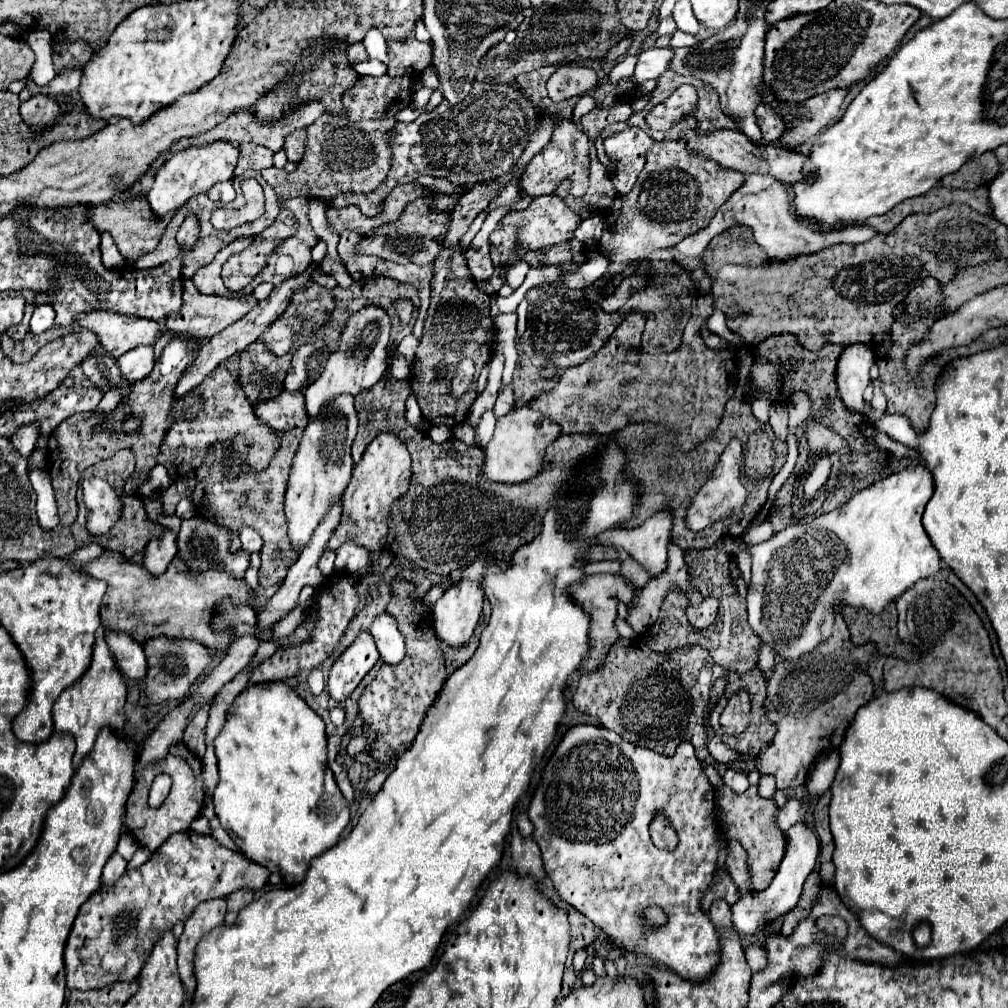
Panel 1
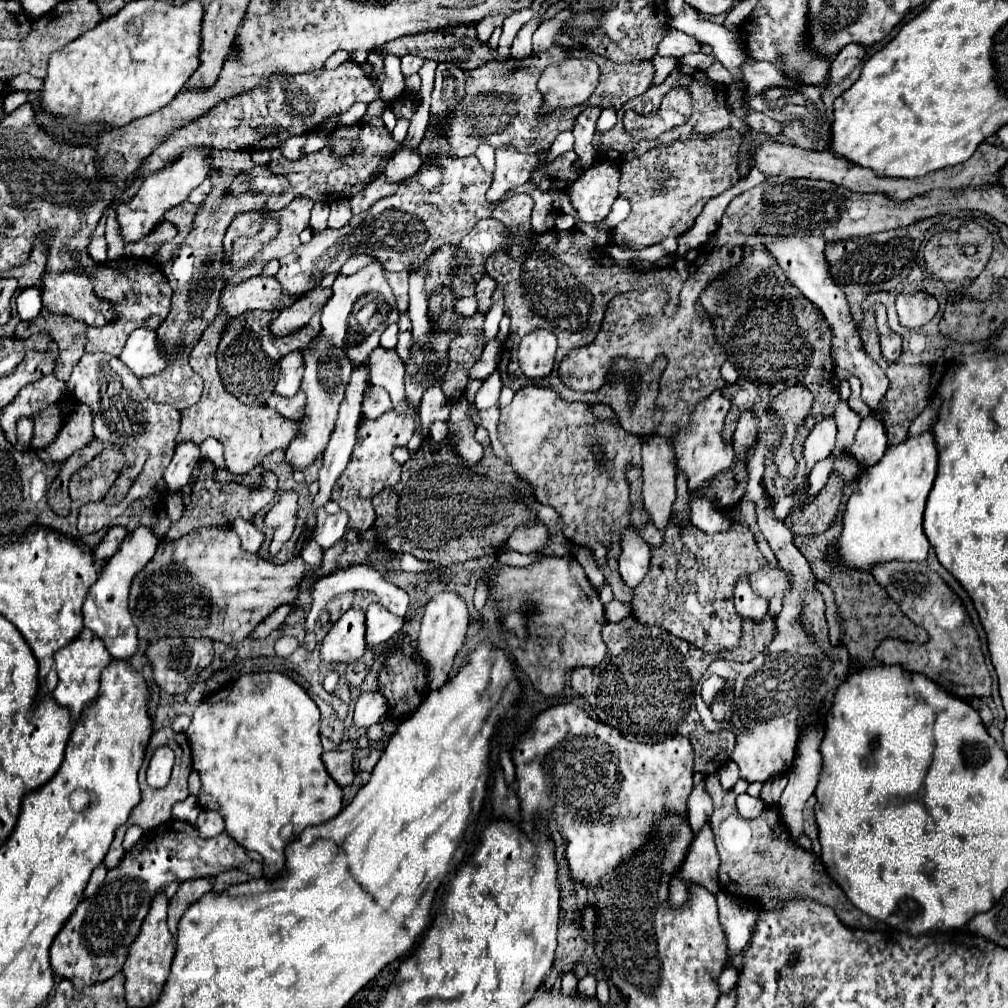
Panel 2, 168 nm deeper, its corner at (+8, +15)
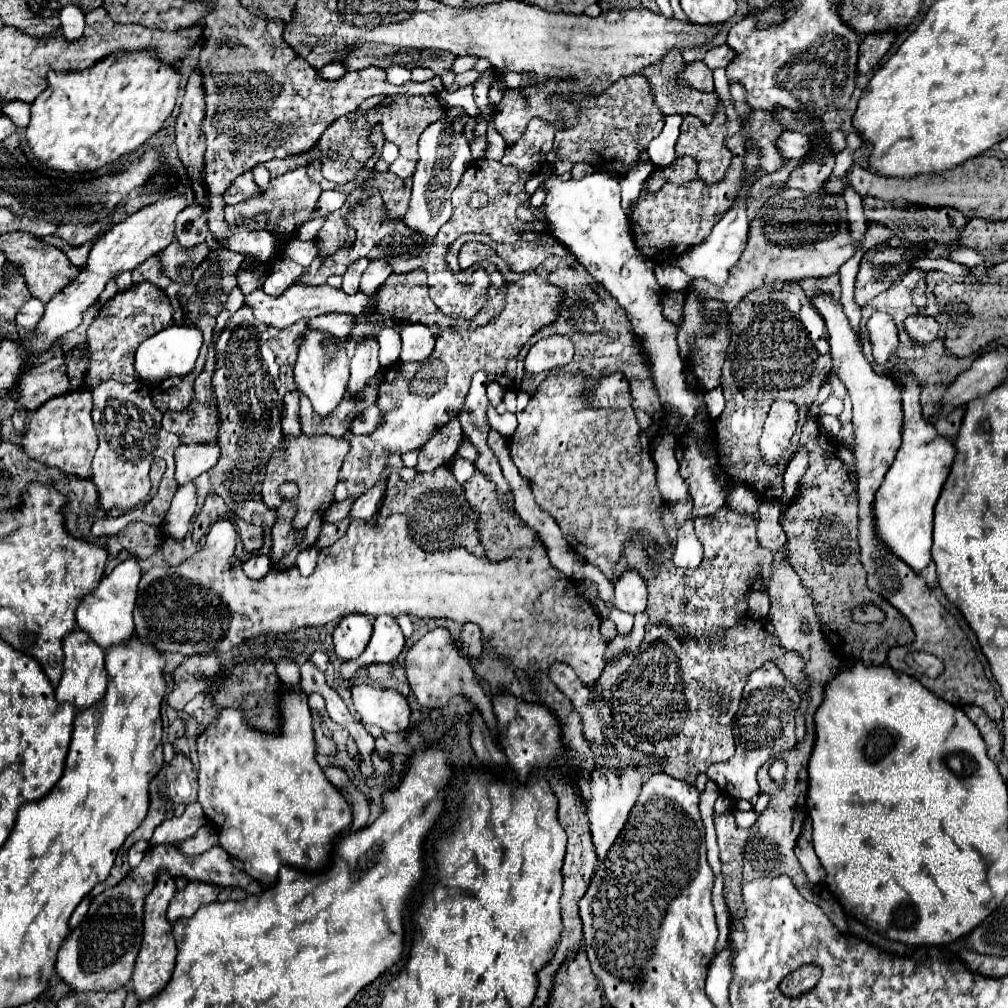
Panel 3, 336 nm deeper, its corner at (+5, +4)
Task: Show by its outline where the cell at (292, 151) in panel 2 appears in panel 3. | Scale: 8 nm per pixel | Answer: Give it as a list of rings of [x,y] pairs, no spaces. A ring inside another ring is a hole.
[[[299,166],[299,168],[295,168],[295,170],[291,170],[291,172],[283,174],[283,176],[273,178],[273,180],[269,182],[267,190],[263,192],[263,196],[257,196],[257,198],[253,198],[253,200],[245,200],[245,202],[235,204],[235,206],[227,206],[227,208],[225,208],[225,216],[233,216],[233,218],[235,218],[235,216],[243,216],[243,214],[245,214],[245,216],[249,216],[249,214],[253,216],[253,214],[259,214],[257,204],[269,206],[269,204],[273,202],[271,208],[265,208],[265,212],[269,214],[269,226],[267,226],[267,228],[269,228],[271,234],[275,234],[277,244],[283,248],[291,238],[295,238],[299,226],[309,220],[309,216],[311,216],[311,212],[313,212],[313,206],[315,206],[315,202],[317,202],[317,198],[319,198],[319,194],[321,194],[319,184],[315,184],[315,182],[309,180],[309,176],[307,176],[307,172],[305,172],[305,166]]]

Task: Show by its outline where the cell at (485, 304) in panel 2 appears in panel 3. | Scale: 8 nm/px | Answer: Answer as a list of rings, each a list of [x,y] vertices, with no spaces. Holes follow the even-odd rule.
[[[539,274],[523,276],[521,280],[509,284],[505,308],[489,326],[467,334],[459,334],[455,328],[443,330],[435,342],[433,354],[425,362],[399,362],[391,366],[381,382],[377,398],[381,424],[373,434],[349,438],[351,450],[339,472],[335,500],[341,502],[347,496],[361,496],[379,482],[387,458],[393,452],[405,454],[421,448],[441,426],[455,418],[461,412],[469,382],[477,370],[485,370],[487,380],[497,380],[505,390],[513,388],[519,350],[535,332],[557,320],[559,302],[561,290],[557,286],[541,280]]]

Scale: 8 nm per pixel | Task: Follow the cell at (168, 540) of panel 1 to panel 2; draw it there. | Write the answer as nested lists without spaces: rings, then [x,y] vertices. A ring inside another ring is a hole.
[[[138,527],[136,531],[128,533],[126,539],[122,541],[120,549],[112,555],[108,565],[102,569],[98,581],[90,587],[86,603],[82,607],[84,625],[88,629],[92,629],[94,635],[98,635],[104,641],[106,649],[110,651],[110,655],[116,661],[128,661],[138,649],[136,625],[132,623],[132,617],[128,611],[128,589],[130,589],[134,575],[138,571],[142,571],[144,565],[154,557],[158,543],[160,543],[160,539],[154,537],[154,533],[150,533],[150,529],[146,529],[146,527]]]

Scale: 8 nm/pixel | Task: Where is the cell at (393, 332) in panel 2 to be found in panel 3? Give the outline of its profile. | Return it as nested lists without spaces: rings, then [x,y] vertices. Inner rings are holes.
[[[383,328],[379,332],[379,362],[383,366],[393,366],[399,360],[401,338],[395,328]]]

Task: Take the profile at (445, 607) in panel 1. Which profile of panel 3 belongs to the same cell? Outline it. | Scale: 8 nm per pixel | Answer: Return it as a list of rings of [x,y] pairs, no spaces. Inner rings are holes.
[[[435,628],[431,632],[427,632],[419,642],[415,642],[409,648],[407,658],[405,658],[405,676],[407,676],[407,682],[413,690],[413,694],[415,694],[417,704],[423,708],[443,708],[449,702],[449,698],[455,696],[455,688],[463,688],[463,692],[469,698],[473,698],[473,702],[483,712],[483,718],[487,720],[487,726],[491,728],[491,732],[497,734],[497,724],[495,724],[491,700],[481,690],[479,682],[475,680],[475,672],[473,672],[471,664],[465,658],[461,658],[451,634],[445,628]]]

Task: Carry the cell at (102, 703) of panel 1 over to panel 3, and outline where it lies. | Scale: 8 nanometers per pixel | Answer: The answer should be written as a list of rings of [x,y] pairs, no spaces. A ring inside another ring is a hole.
[[[73,630],[71,634],[67,634],[63,638],[63,652],[65,652],[65,664],[63,664],[65,670],[63,670],[59,686],[55,688],[57,700],[61,704],[71,702],[79,710],[97,704],[105,696],[105,688],[107,688],[107,670],[105,670],[103,648],[93,644],[93,640],[89,640],[89,636],[85,632]]]

